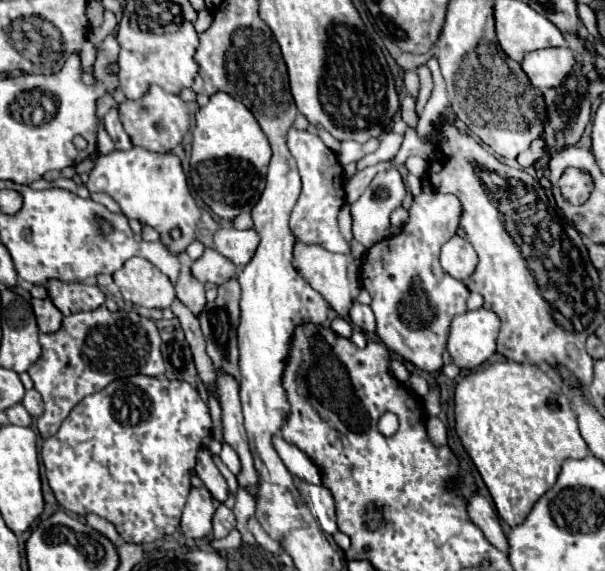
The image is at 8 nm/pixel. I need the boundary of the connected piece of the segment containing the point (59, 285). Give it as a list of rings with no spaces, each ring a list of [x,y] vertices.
[[[48,280],[48,296],[64,316],[68,316],[70,312],[94,310],[106,300],[104,292],[98,286],[62,280]]]

